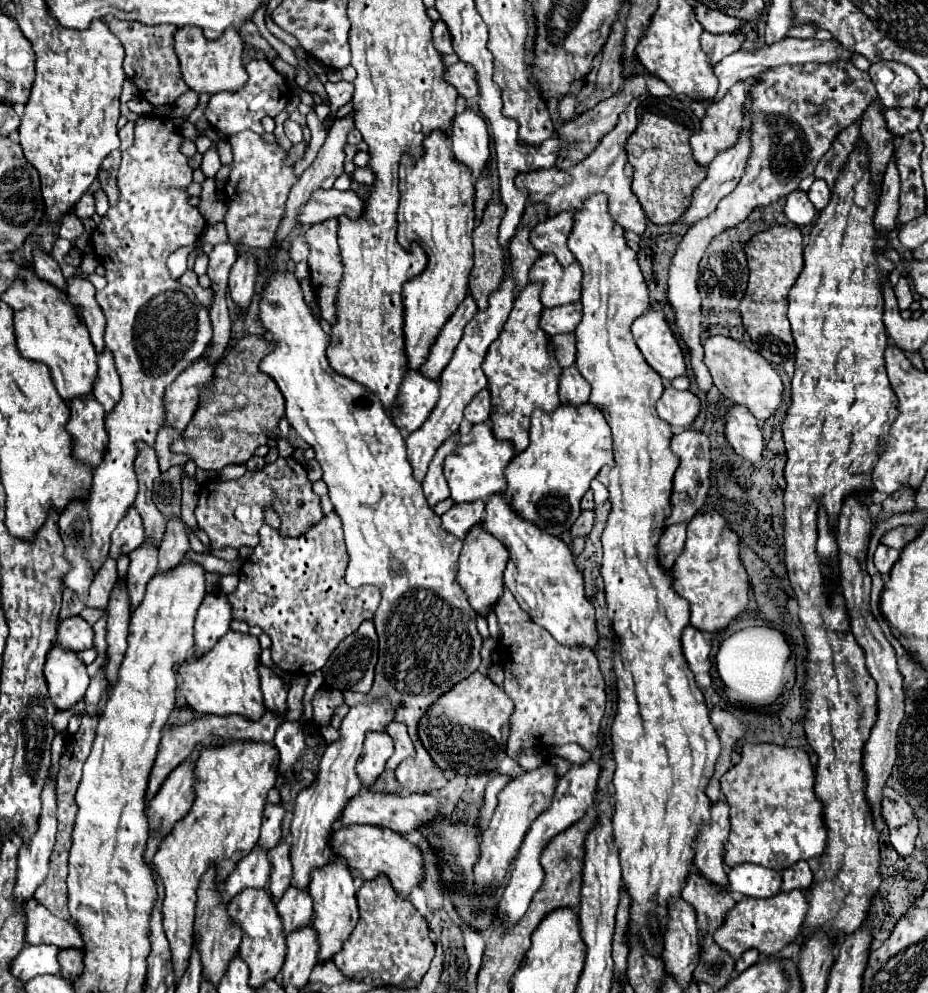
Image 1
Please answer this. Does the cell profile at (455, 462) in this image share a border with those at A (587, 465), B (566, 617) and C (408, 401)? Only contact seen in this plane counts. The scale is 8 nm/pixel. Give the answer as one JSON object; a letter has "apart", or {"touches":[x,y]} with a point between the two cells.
{"A":{"touches":[504,473]},"B":{"touches":[494,494]},"C":"apart"}

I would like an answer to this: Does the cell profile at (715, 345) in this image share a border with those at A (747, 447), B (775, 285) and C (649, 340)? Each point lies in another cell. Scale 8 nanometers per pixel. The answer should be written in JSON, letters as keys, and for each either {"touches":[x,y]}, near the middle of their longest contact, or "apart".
{"A":{"touches":[748,410]},"B":{"touches":[763,357]},"C":"apart"}

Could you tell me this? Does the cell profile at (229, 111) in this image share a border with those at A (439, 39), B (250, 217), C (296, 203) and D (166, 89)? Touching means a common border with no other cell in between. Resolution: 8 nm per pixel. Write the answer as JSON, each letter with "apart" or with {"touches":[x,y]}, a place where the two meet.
{"A":"apart","B":{"touches":[245,130]},"C":"apart","D":"apart"}

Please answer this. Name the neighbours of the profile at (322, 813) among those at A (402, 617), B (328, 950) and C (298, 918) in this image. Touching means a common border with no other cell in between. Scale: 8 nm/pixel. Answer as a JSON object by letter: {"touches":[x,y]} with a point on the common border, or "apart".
{"A":{"touches":[375,701]},"B":{"touches":[317,867]},"C":{"touches":[299,887]}}

